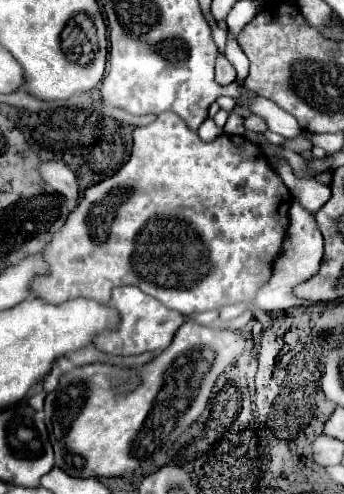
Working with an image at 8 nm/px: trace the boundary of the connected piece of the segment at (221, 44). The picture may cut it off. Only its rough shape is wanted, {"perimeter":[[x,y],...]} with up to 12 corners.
{"perimeter":[[212,16],[206,18],[212,26],[212,36],[218,50],[226,52],[226,30],[220,30]]}

